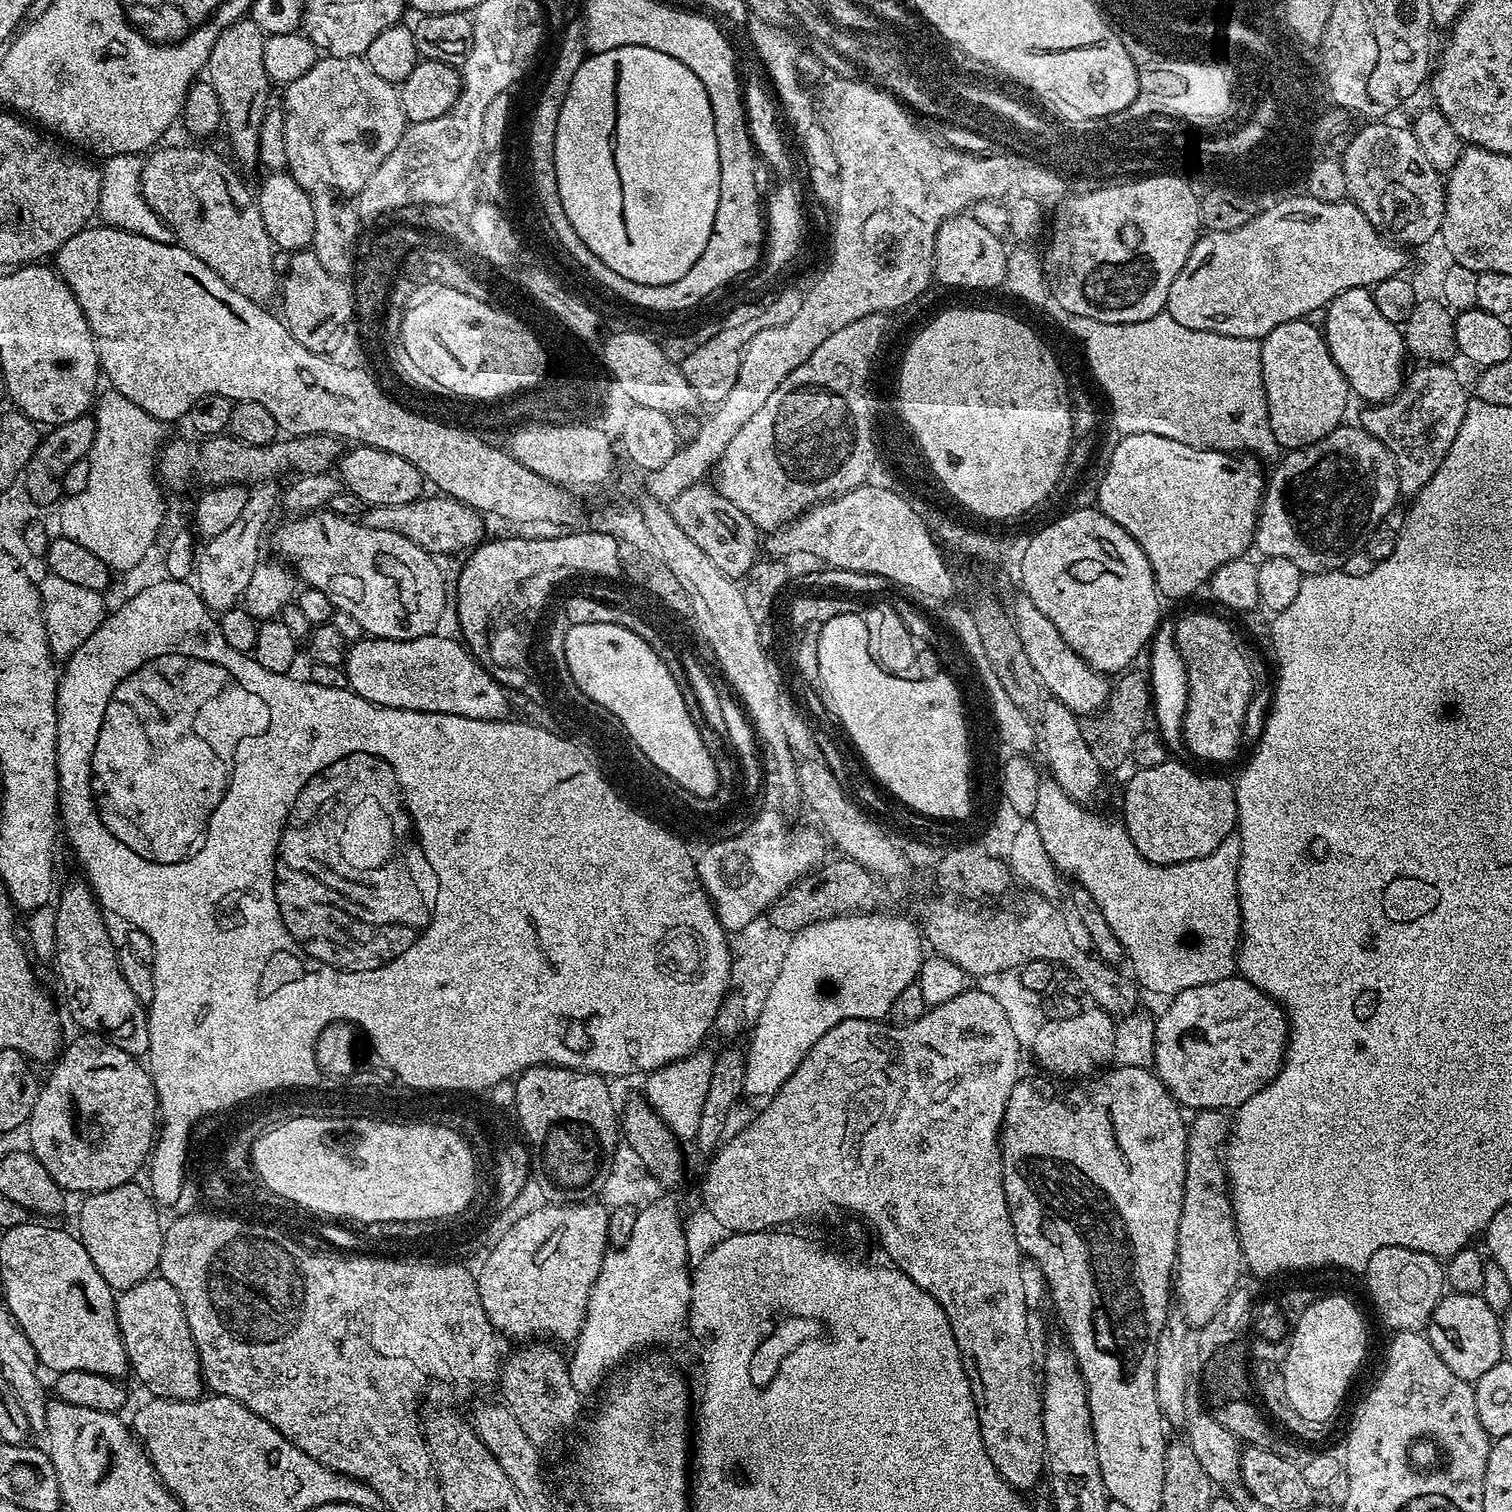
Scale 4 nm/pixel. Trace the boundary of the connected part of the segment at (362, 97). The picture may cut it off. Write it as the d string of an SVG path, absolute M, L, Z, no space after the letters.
M325 55L317 59L316 64L310 66L306 74L302 74L302 78L294 78L294 82L287 84L283 92L288 163L286 171L309 194L321 190L331 190L336 194L359 193L369 182L374 170L389 157L409 125L408 119L404 117L397 85L386 82L386 78L378 78L378 74L374 74L368 63L358 56L338 58Z

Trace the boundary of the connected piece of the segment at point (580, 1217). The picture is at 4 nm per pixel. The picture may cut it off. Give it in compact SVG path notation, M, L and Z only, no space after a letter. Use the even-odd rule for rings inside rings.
M548 1202L545 1203L545 1208L536 1208L533 1212L528 1212L525 1216L520 1216L516 1221L511 1221L507 1225L509 1237L505 1237L503 1243L494 1245L489 1249L493 1255L489 1265L484 1268L483 1275L475 1276L478 1298L482 1298L482 1310L486 1310L486 1318L490 1318L492 1327L496 1329L497 1333L504 1335L505 1332L506 1335L520 1340L516 1342L528 1342L533 1338L547 1338L552 1342L560 1342L556 1340L572 1342L579 1336L584 1321L584 1311L590 1298L590 1290L598 1278L598 1270L602 1270L602 1262L610 1248L608 1242L608 1208L596 1203L600 1202Z

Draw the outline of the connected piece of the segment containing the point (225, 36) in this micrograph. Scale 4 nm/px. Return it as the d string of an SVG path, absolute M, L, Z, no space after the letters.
M250 18L234 22L218 34L206 65L206 79L214 86L214 94L218 94L222 106L222 128L228 131L231 159L237 165L255 165L260 159L260 127L270 107L270 81L266 66L262 66L265 39L264 32Z

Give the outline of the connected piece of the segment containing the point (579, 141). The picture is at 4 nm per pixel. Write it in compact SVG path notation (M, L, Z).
M631 44L585 55L578 74L574 74L570 82L570 90L566 90L562 114L558 114L554 170L558 176L558 198L566 210L566 218L570 218L578 238L582 238L610 270L623 270L624 276L648 276L648 284L661 284L664 276L680 276L678 268L688 268L688 260L696 257L696 244L700 244L704 232L704 208L712 208L712 115L706 114L704 91L698 90L687 68L682 68L677 59L650 46Z

